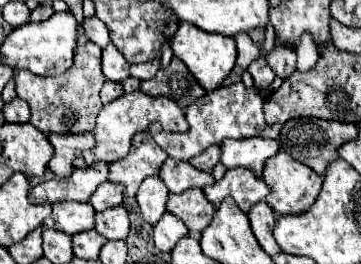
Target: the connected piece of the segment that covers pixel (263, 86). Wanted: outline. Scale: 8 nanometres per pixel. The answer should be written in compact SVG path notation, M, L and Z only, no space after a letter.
M262 52L262 54L258 56L258 60L254 60L252 66L248 66L248 72L252 74L256 86L260 88L260 96L268 96L268 94L270 94L270 92L268 92L268 86L272 84L272 80L274 80L276 74L274 74L274 70L268 66L268 62L266 62L266 52Z

